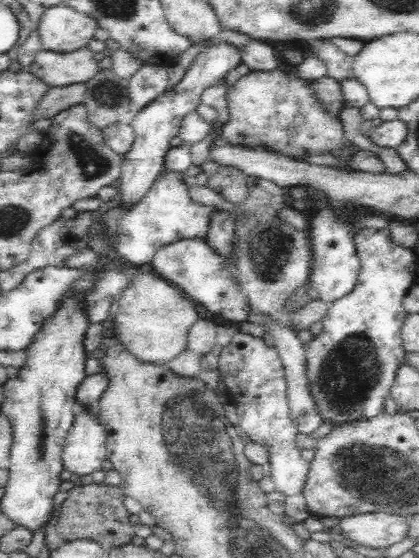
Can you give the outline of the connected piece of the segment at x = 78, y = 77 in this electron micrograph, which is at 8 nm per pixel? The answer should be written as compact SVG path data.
M86 47L66 54L42 49L26 68L52 88L85 83L98 69L94 52Z

